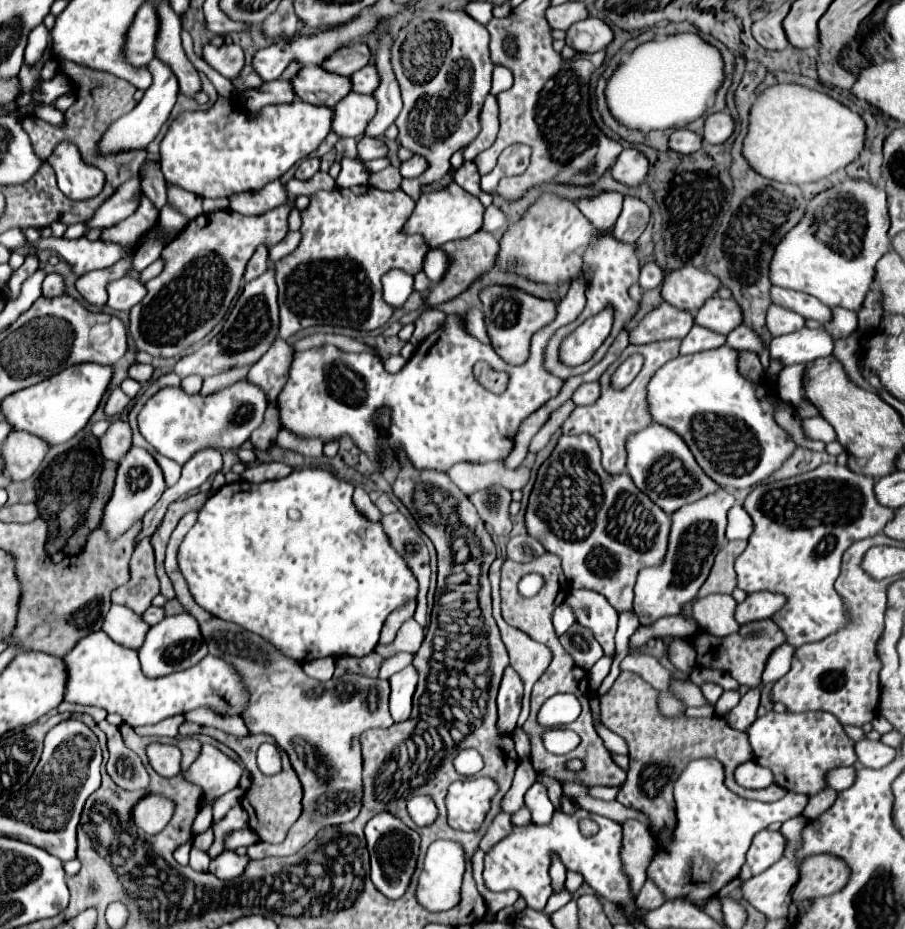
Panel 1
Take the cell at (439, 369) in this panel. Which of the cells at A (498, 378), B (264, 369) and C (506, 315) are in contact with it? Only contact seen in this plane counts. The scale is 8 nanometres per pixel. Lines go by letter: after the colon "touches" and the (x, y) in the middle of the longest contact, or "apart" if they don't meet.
A: touches (483, 385)
B: touches (289, 369)
C: touches (529, 344)

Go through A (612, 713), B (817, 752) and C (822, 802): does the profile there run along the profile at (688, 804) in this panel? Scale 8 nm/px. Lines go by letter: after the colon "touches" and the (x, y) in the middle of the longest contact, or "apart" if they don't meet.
A: touches (723, 782)
B: touches (798, 792)
C: touches (806, 806)

